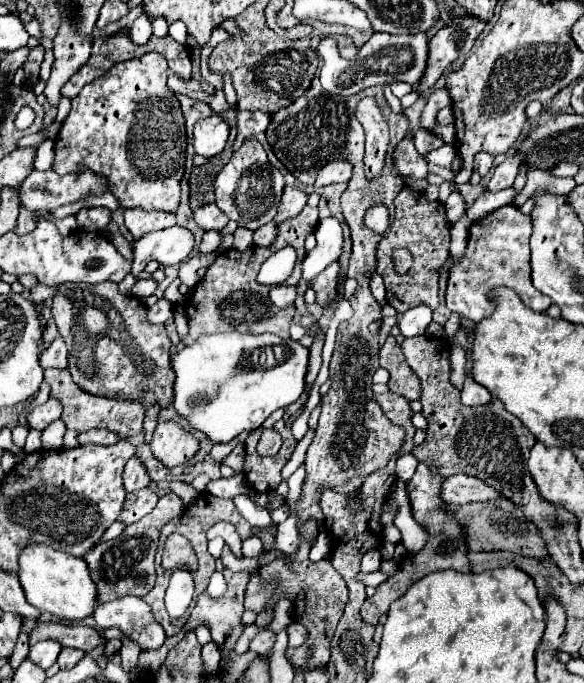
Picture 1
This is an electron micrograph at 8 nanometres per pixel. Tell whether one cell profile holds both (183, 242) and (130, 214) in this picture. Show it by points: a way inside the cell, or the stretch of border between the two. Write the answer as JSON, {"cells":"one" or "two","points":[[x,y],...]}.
{"cells":"two","points":[[135,239],[140,239],[141,237],[143,237],[143,235],[146,235],[151,231],[160,231],[161,229],[166,229],[175,226],[176,224]]}

